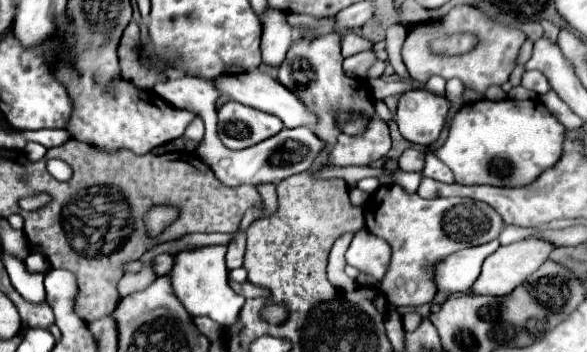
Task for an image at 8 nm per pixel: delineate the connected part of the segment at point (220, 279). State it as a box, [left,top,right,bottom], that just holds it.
[168,245,246,327]

